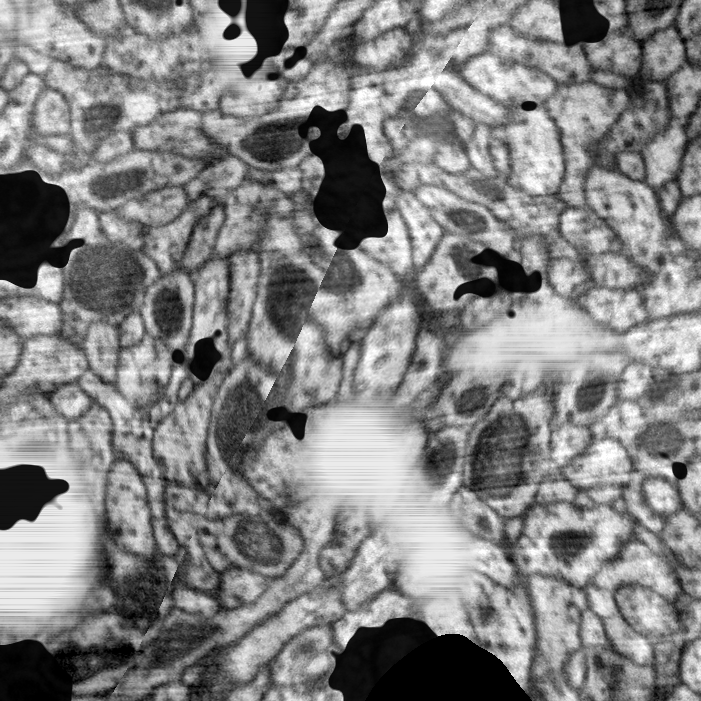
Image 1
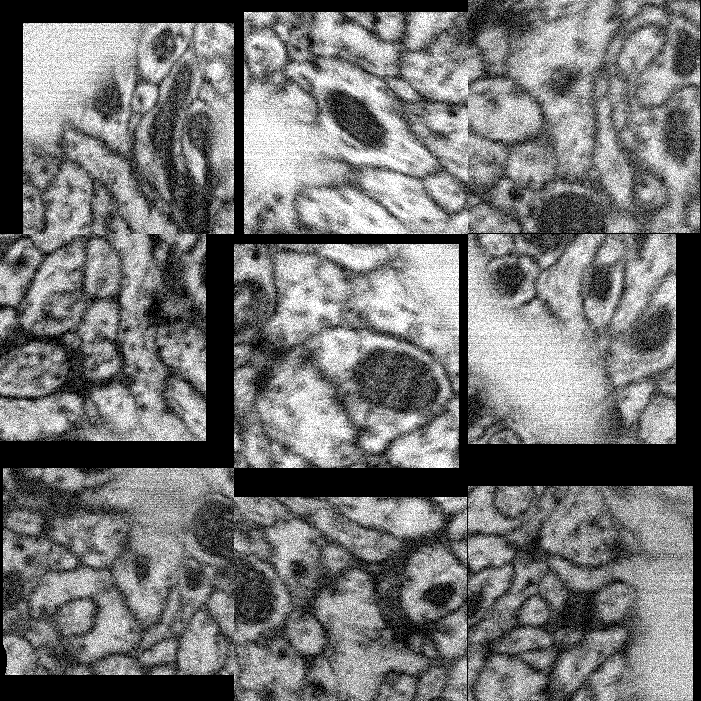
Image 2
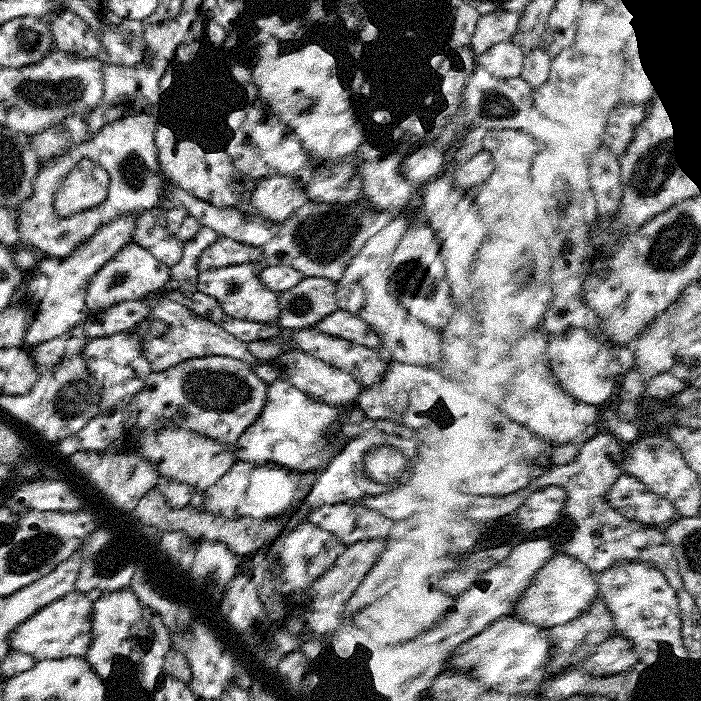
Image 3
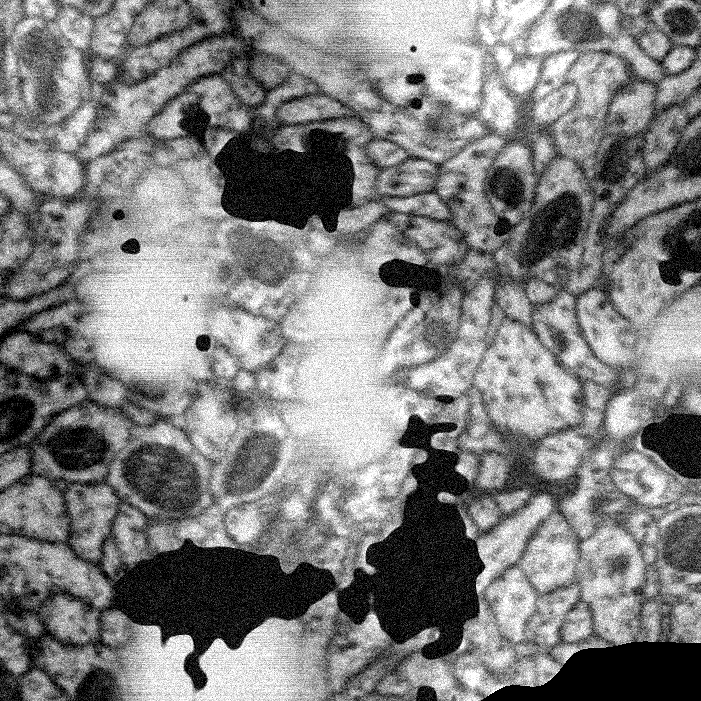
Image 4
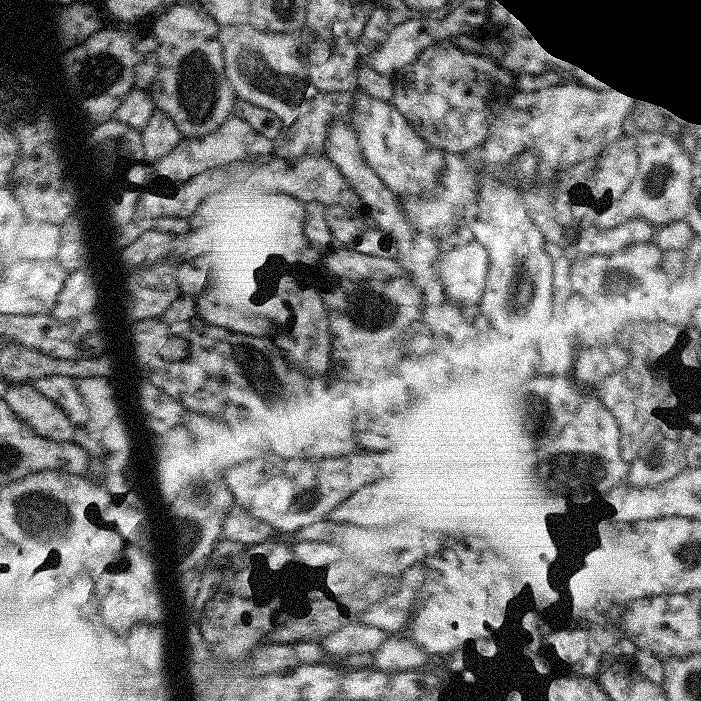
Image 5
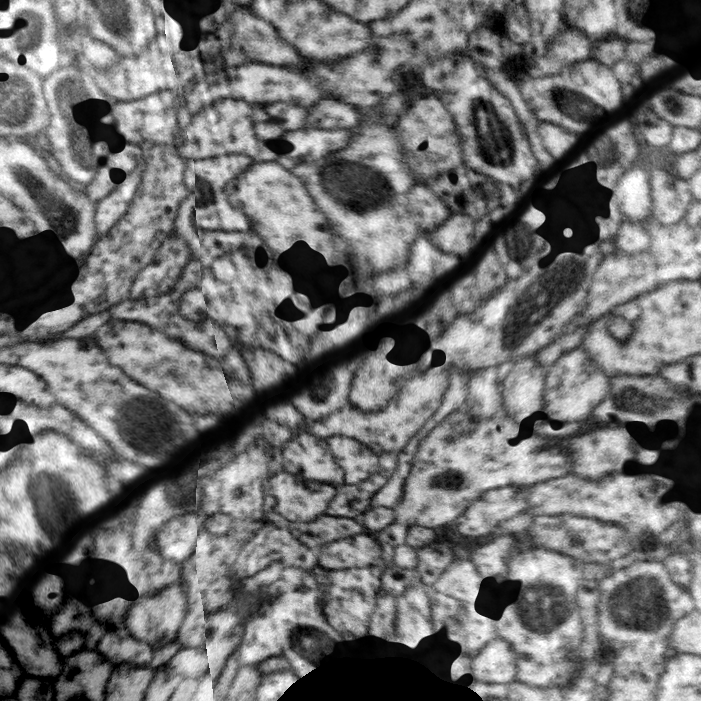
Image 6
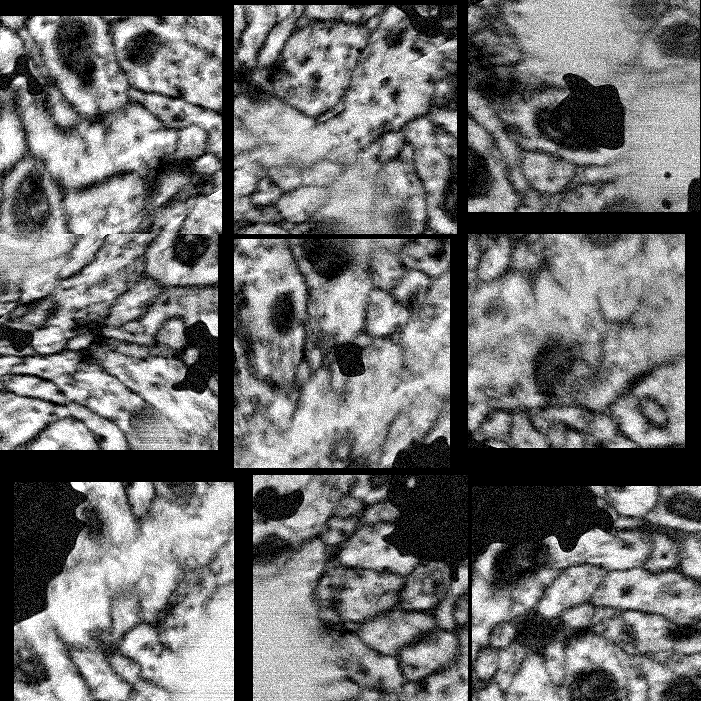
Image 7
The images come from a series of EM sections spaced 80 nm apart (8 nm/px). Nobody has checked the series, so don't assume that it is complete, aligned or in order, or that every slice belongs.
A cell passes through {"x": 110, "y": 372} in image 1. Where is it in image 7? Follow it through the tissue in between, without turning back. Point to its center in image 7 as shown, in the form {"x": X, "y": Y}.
{"x": 298, "y": 205}

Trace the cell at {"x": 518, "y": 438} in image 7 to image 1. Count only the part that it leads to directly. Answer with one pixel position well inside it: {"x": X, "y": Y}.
{"x": 246, "y": 204}

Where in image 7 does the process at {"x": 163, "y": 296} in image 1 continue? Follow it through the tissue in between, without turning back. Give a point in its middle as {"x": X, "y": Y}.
{"x": 416, "y": 286}

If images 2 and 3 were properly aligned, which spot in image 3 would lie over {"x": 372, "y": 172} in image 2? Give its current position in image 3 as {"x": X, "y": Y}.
{"x": 137, "y": 220}

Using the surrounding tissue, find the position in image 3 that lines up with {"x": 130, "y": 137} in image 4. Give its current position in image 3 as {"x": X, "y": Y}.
{"x": 67, "y": 320}

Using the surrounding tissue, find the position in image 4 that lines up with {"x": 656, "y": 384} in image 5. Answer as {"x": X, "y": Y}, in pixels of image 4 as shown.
{"x": 597, "y": 107}

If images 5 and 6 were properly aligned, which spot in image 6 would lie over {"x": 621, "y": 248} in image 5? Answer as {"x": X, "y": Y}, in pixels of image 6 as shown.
{"x": 572, "y": 73}

